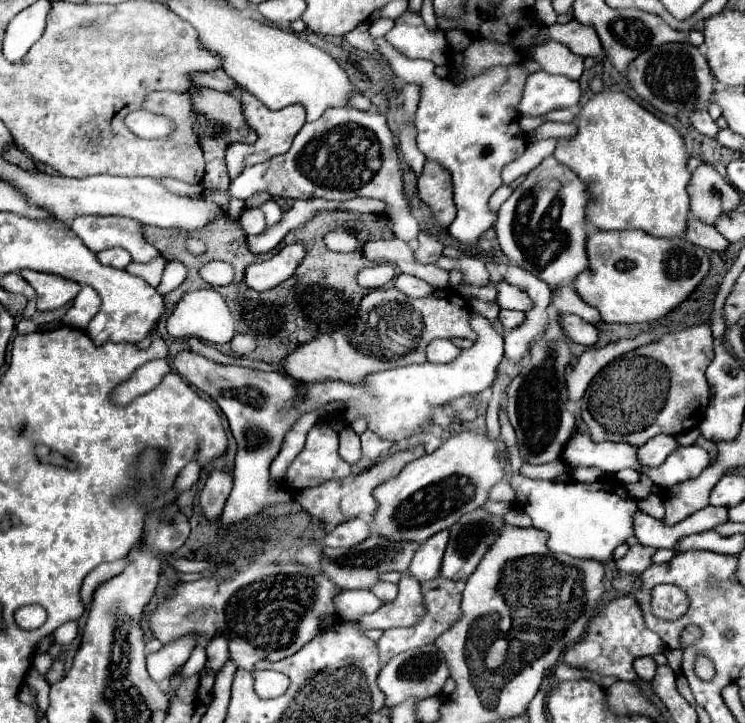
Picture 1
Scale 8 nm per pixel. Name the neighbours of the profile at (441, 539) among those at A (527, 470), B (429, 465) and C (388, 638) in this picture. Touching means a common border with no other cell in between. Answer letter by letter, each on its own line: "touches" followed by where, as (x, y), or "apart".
A: apart
B: touches (434, 534)
C: touches (431, 579)

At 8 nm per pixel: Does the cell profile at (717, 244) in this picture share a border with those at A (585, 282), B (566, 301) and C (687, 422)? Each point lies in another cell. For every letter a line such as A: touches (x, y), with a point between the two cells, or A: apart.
A: touches (695, 245)
B: apart
C: apart

